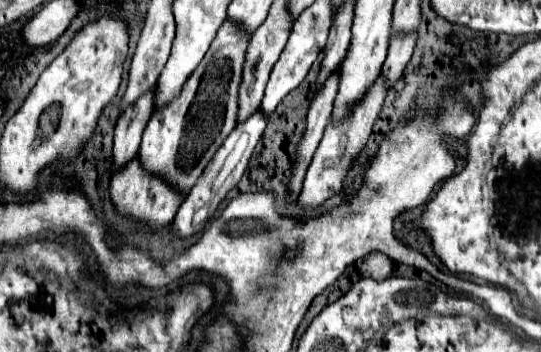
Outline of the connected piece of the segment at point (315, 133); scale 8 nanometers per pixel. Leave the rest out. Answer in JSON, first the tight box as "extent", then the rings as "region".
{"extent":[289,67,341,199],"region":[[[337,67],[329,77],[327,81],[323,83],[323,87],[317,91],[313,103],[311,103],[311,109],[307,113],[307,127],[305,127],[305,133],[303,133],[303,139],[299,143],[299,149],[297,149],[297,161],[293,165],[293,177],[289,181],[289,189],[291,189],[291,195],[293,199],[301,193],[301,185],[303,185],[303,177],[305,177],[305,171],[313,159],[313,153],[323,137],[323,131],[331,119],[331,111],[333,111],[333,101],[337,97],[337,89],[339,89],[339,71],[341,67]]]}

